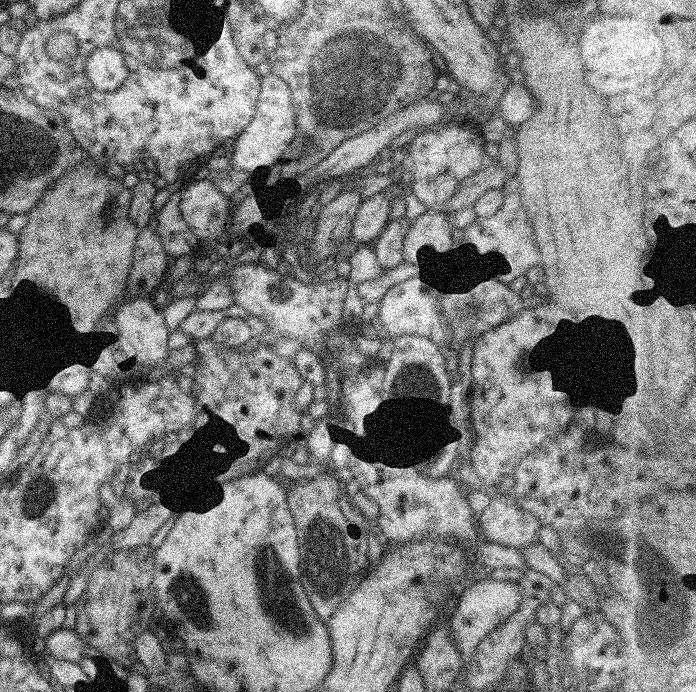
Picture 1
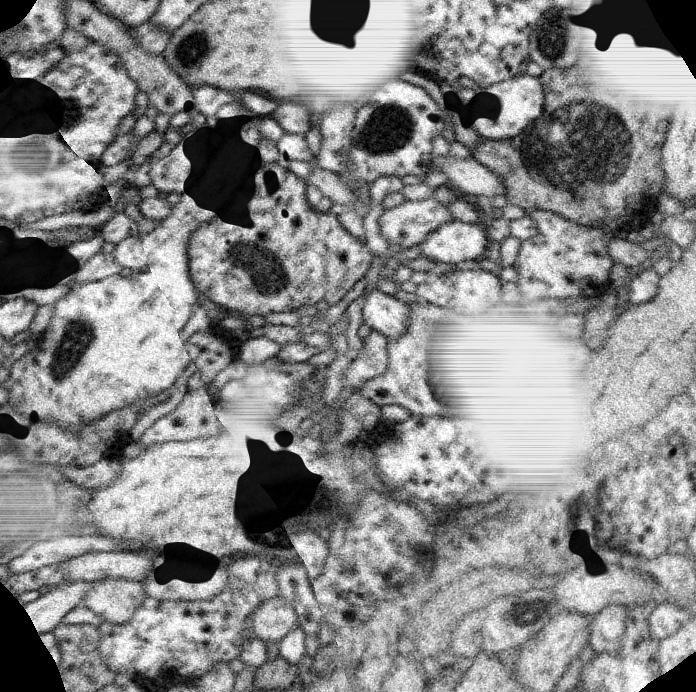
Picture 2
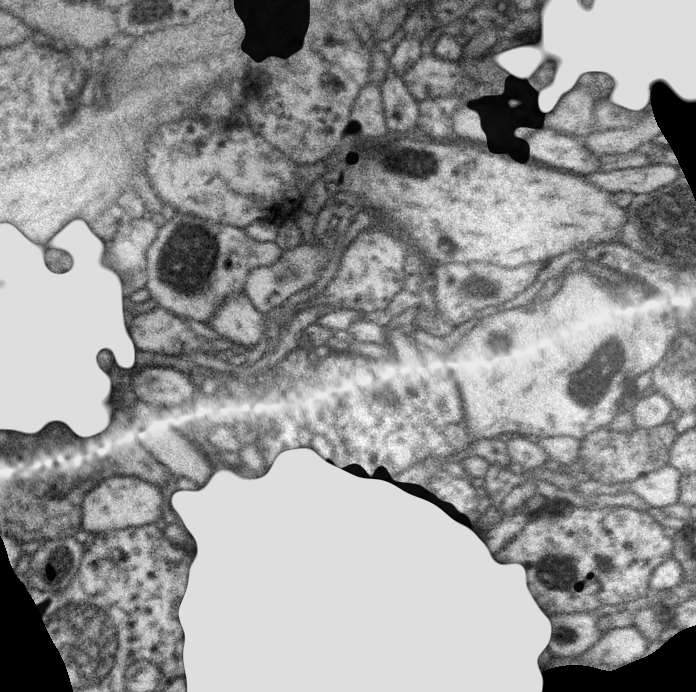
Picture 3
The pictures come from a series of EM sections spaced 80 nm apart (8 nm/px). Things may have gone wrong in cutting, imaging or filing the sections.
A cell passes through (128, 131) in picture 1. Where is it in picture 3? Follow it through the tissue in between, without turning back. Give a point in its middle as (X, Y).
(134, 596)

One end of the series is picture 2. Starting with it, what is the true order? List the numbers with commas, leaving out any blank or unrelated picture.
2, 3, 1

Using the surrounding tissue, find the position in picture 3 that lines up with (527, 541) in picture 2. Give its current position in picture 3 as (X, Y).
(149, 80)

